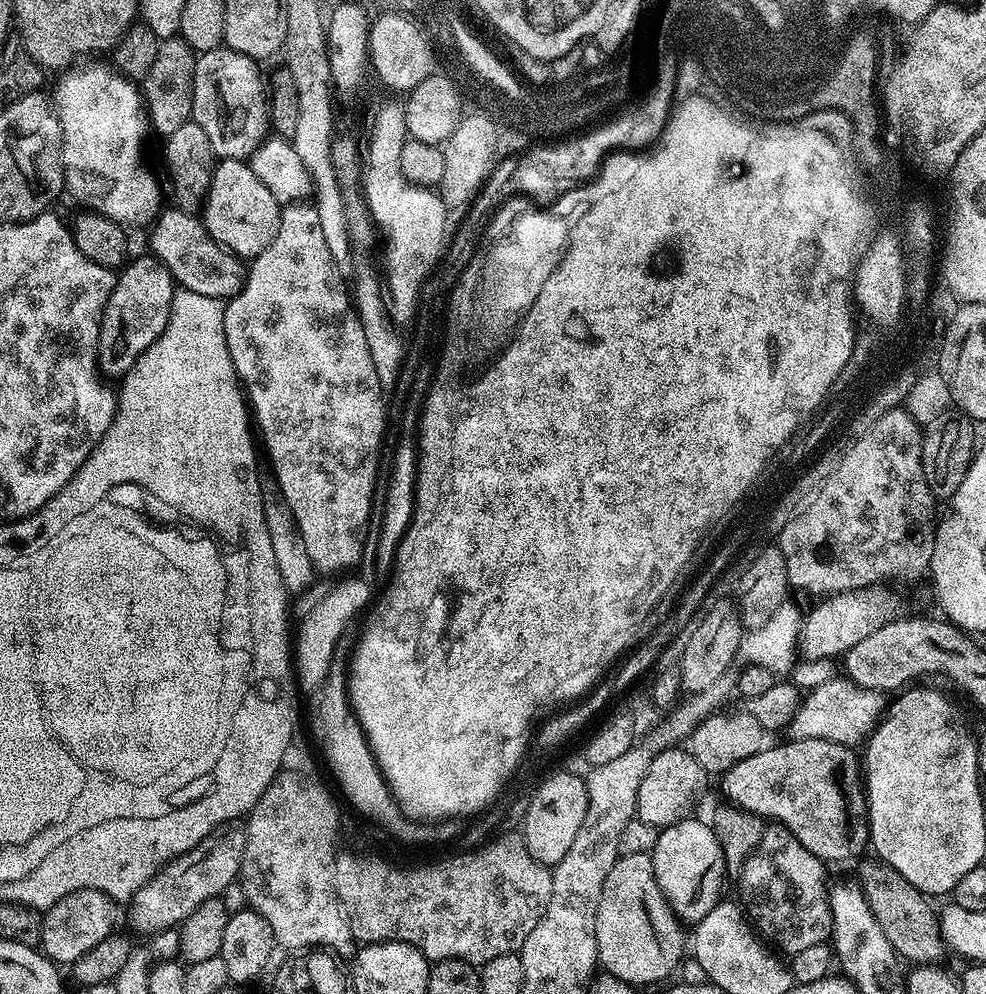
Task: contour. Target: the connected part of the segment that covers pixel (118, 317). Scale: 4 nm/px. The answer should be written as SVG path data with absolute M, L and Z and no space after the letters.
M151 254L140 256L137 260L129 259L119 269L100 323L100 364L107 377L123 377L132 369L137 358L162 335L170 322L177 291L178 285L168 267Z

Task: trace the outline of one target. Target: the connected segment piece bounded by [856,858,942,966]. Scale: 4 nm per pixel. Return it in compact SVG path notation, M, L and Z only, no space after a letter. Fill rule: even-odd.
M879 858L872 860L861 859L856 872L860 889L864 891L866 902L870 906L870 914L878 918L878 926L882 926L882 934L886 934L886 942L896 951L901 961L914 960L913 963L932 966L937 963L936 951L942 948L938 916L930 905L929 897L925 896L898 870L894 870L889 864Z

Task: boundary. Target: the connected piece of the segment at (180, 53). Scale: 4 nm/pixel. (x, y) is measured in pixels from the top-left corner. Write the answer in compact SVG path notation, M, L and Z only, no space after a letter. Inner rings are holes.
M179 38L162 40L158 46L158 54L154 58L154 66L150 66L150 74L142 81L142 104L146 109L146 120L160 138L174 134L188 120L192 119L192 95L194 94L194 66L197 53L191 46Z

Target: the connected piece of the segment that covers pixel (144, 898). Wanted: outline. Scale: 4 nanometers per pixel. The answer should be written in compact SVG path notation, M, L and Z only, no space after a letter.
M240 820L220 824L198 846L165 864L132 897L128 907L133 924L142 930L150 930L149 932L177 927L202 902L219 897L239 877L241 862L244 860L246 832L247 829Z

